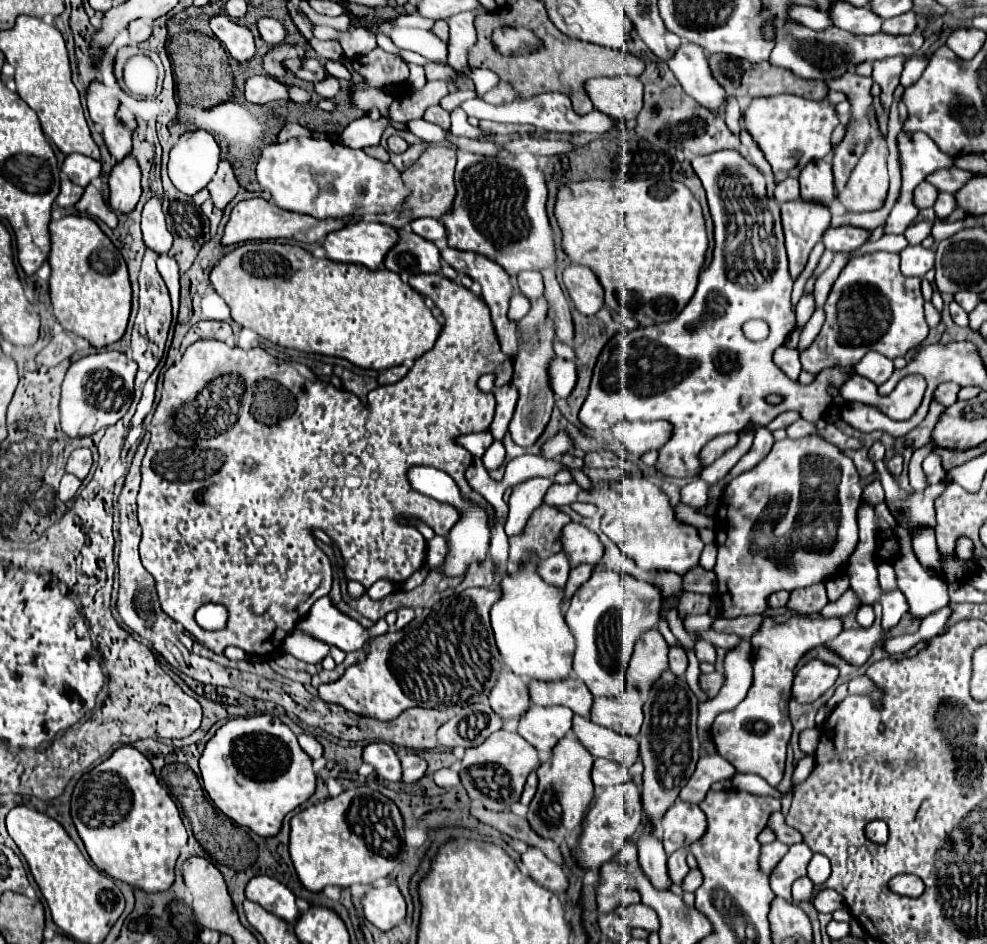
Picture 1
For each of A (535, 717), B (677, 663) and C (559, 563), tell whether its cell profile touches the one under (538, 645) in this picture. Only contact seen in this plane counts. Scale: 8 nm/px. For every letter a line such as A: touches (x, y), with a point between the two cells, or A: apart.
A: apart
B: apart
C: touches (545, 581)

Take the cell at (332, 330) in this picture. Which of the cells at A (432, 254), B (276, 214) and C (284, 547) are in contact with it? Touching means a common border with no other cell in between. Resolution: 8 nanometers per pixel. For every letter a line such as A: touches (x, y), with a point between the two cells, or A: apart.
A: touches (395, 272)
B: touches (256, 240)
C: touches (432, 346)

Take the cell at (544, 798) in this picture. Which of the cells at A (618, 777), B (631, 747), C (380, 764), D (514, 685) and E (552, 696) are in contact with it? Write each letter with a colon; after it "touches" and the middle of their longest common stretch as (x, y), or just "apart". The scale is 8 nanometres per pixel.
A: touches (591, 775)
B: touches (582, 745)
C: apart
D: apart
E: apart

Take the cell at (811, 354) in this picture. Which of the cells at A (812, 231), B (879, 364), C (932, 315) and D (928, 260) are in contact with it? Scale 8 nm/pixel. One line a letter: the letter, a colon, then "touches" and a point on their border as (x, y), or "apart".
A: apart
B: touches (874, 351)
C: touches (924, 316)
D: touches (903, 273)

